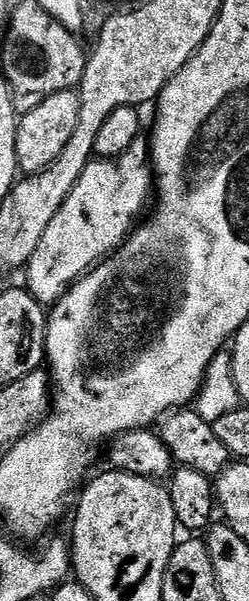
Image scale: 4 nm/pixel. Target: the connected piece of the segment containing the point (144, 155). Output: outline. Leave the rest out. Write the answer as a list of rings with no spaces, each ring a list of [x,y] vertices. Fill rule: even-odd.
[[[142,138],[134,140],[132,146],[128,146],[128,150],[119,156],[91,159],[84,174],[80,174],[76,186],[72,186],[68,198],[64,198],[64,206],[60,206],[52,222],[48,222],[48,230],[44,230],[40,246],[36,246],[36,254],[32,254],[30,261],[24,265],[24,273],[26,272],[24,286],[43,306],[57,304],[60,297],[95,264],[108,256],[113,256],[126,241],[136,221],[143,215],[141,212],[146,208],[146,199],[149,196],[151,199],[152,196],[152,148],[147,141],[145,144],[144,140]]]

